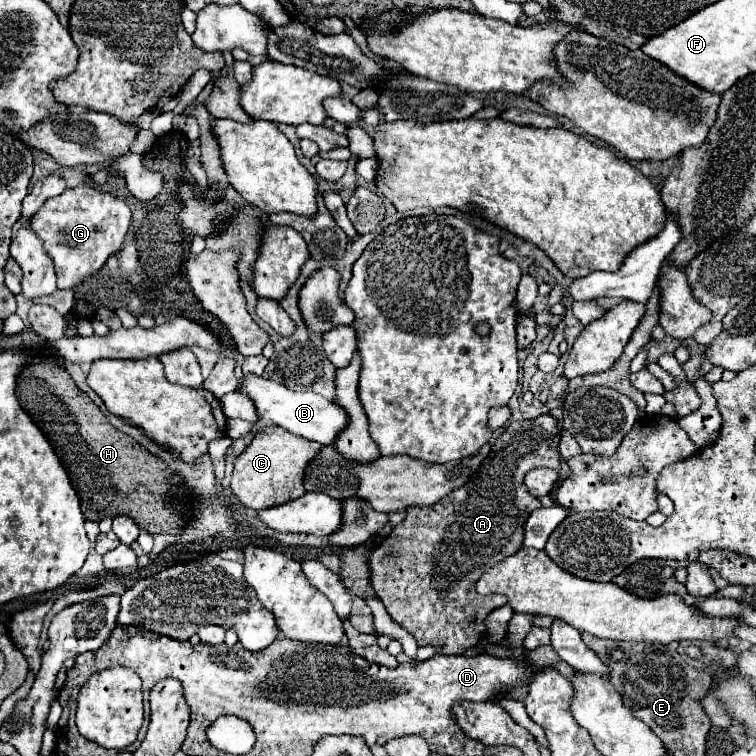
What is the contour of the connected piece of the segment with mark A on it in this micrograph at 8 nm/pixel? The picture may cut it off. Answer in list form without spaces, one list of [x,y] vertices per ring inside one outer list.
[[[540,415],[540,417],[532,419],[532,421],[526,421],[526,419],[522,419],[522,421],[512,421],[512,423],[504,429],[504,433],[500,433],[498,439],[492,443],[490,455],[488,455],[486,461],[478,467],[478,471],[474,473],[474,477],[472,477],[468,483],[464,483],[464,487],[450,491],[450,495],[446,495],[446,497],[444,497],[442,501],[438,501],[434,507],[408,507],[408,509],[406,509],[406,517],[404,517],[404,519],[392,529],[392,533],[370,553],[370,559],[368,559],[368,565],[370,565],[370,583],[372,583],[374,591],[376,591],[376,597],[384,603],[388,615],[390,615],[398,625],[402,625],[402,627],[418,641],[420,647],[426,647],[426,645],[442,645],[442,649],[440,649],[442,655],[462,655],[466,649],[474,647],[478,641],[484,639],[484,635],[486,635],[486,617],[488,617],[494,609],[504,607],[504,605],[506,605],[506,597],[504,597],[504,595],[488,595],[488,597],[478,595],[476,589],[474,589],[474,585],[476,585],[476,581],[486,573],[486,569],[494,567],[498,561],[506,559],[508,555],[514,555],[514,553],[522,547],[524,523],[526,523],[526,519],[528,519],[528,513],[532,513],[534,509],[542,507],[540,501],[528,493],[528,489],[526,489],[526,485],[524,485],[524,475],[526,475],[530,469],[534,469],[534,467],[550,467],[550,469],[556,469],[556,471],[560,469],[558,435],[560,435],[560,429],[558,429],[558,425],[556,425],[556,419],[550,417],[550,415]]]

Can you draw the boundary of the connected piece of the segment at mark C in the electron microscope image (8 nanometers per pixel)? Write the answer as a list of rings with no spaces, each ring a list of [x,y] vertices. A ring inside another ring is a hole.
[[[268,425],[258,429],[252,443],[234,459],[234,473],[230,481],[232,495],[246,507],[254,511],[270,509],[274,505],[284,505],[306,493],[302,485],[304,469],[316,451],[322,449],[320,443],[310,443],[278,425]]]

